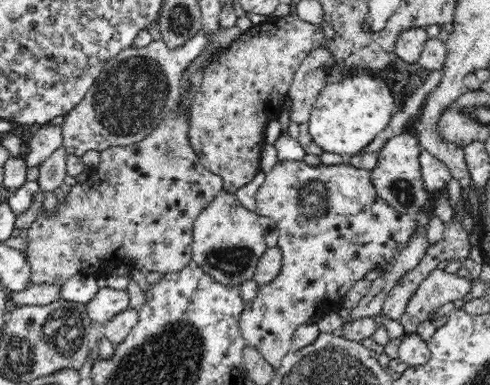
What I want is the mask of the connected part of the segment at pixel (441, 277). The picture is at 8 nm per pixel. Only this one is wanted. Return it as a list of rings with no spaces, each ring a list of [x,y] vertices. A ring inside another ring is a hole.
[[[440,269],[432,271],[422,282],[399,319],[405,333],[416,332],[432,311],[438,311],[443,305],[456,302],[472,291],[472,280]]]

